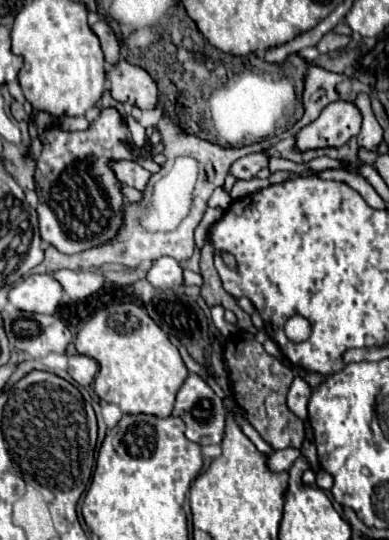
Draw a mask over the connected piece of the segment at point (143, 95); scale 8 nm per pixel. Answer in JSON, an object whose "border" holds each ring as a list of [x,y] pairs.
{"border":[[[119,61],[111,73],[107,73],[111,79],[111,95],[121,103],[131,103],[143,111],[155,109],[159,101],[159,89],[153,77],[127,61]]]}

